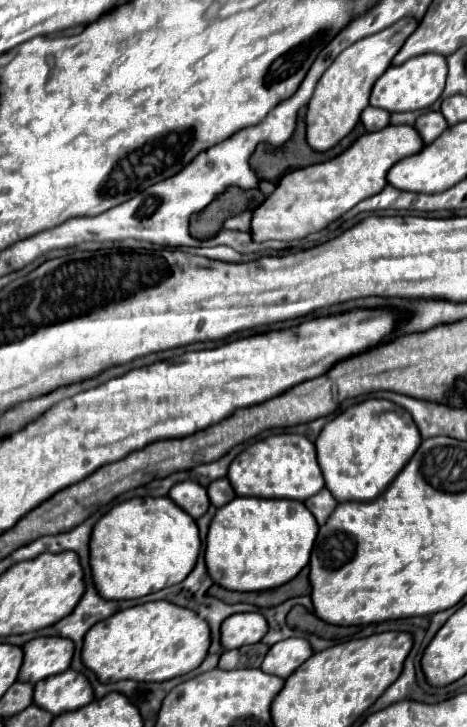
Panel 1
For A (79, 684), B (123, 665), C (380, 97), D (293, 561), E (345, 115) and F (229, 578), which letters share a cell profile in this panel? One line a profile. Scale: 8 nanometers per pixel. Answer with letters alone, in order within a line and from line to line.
A
B
C
D F
E

